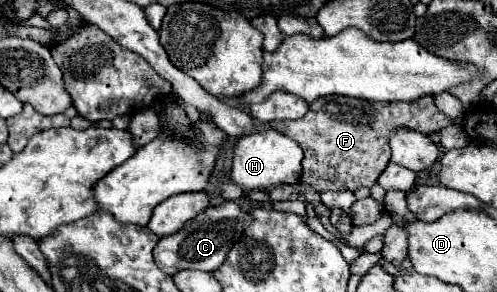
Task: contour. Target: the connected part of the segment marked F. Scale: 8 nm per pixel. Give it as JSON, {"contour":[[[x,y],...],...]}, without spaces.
{"contour":[[[330,95],[330,97],[320,97],[318,101],[314,101],[306,117],[298,121],[274,121],[270,125],[272,129],[276,129],[278,133],[284,133],[286,137],[294,139],[302,147],[304,151],[302,177],[300,177],[302,185],[308,185],[316,193],[322,193],[322,191],[352,191],[354,193],[360,187],[372,187],[376,179],[380,177],[380,173],[386,169],[390,161],[388,139],[390,139],[392,129],[402,127],[402,129],[424,133],[424,135],[432,135],[452,123],[456,121],[436,109],[432,95],[420,97],[416,101],[392,101],[392,103],[370,103],[370,101],[354,99],[354,97]]]}

